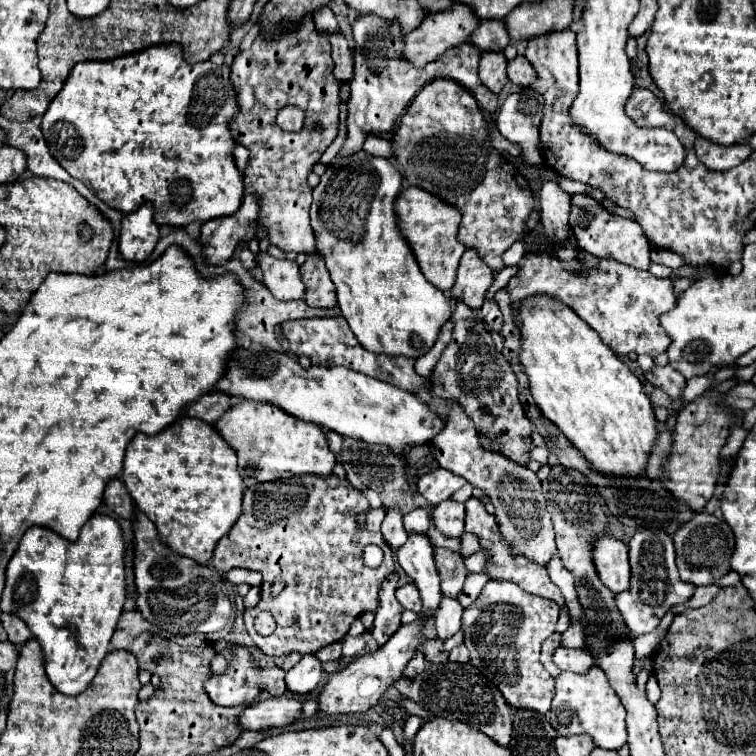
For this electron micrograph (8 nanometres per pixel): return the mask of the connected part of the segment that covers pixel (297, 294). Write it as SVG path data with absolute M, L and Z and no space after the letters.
M258 254L258 266L264 274L264 286L278 300L302 300L304 284L300 282L298 264L292 260L278 260L270 254Z

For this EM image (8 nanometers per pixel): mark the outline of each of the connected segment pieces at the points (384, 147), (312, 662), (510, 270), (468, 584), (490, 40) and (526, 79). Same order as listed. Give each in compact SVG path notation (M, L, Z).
M368 136L362 148L366 154L372 156L382 156L382 158L392 158L392 142L386 138L378 138L378 136Z
M306 654L294 668L290 668L286 672L286 688L292 694L308 694L310 690L314 690L320 684L322 678L324 678L322 662L318 662L314 656Z
M516 264L516 266L508 266L508 268L500 270L500 272L496 274L496 278L494 278L492 286L490 286L488 292L486 293L486 299L494 298L496 292L501 289L502 286L506 286L506 284L508 284L508 280L516 274L516 270L518 270L518 264Z
M468 572L468 574L466 574L464 588L462 588L462 594L464 594L464 596L458 596L458 598L456 598L456 600L460 602L460 606L468 608L468 606L474 602L474 598L480 594L482 586L484 586L488 580L490 580L490 578L488 578L488 576L484 576L484 574Z
M480 20L478 28L466 38L466 42L482 52L500 52L510 44L510 38L508 32L504 32L502 20Z
M516 56L514 60L508 62L508 80L516 86L530 86L536 82L536 72L532 66L528 66L528 60L524 56Z

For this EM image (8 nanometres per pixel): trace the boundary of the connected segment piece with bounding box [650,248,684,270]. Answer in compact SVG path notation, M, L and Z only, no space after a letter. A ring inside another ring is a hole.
M656 248L652 250L650 260L658 262L658 264L664 264L664 266L668 266L672 270L676 270L676 268L680 268L684 264L684 258L678 256L676 252L666 252L666 250L656 250Z

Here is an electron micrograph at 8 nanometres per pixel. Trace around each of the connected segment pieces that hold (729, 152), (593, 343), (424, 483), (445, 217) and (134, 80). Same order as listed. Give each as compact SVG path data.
M696 138L696 156L708 166L710 170L728 170L732 166L738 166L742 160L746 160L752 154L750 144L740 146L716 146L704 138Z
M528 296L518 306L516 326L520 330L518 360L524 366L524 374L530 380L530 392L542 414L554 422L566 438L592 462L602 474L636 476L642 474L650 450L658 436L658 422L654 408L644 394L642 382L628 370L628 366L600 340L600 336L578 314L552 296Z
M436 468L430 470L428 474L424 474L418 480L418 492L430 502L430 504L440 504L444 500L448 500L458 488L462 488L466 482L464 478L444 470L444 468Z
M414 186L400 192L400 196L396 198L394 210L398 218L398 228L406 238L406 242L410 244L422 274L438 290L448 292L456 282L458 262L460 262L460 256L464 254L464 246L460 246L460 242L456 240L460 214L456 214L452 206L444 206L444 202L440 202L438 198L432 198L432 194Z
M156 44L150 48L144 48L140 52L132 52L114 60L104 60L104 62L82 62L76 64L72 68L72 72L68 74L68 78L64 80L62 90L58 92L58 96L50 102L48 110L42 116L42 124L40 130L44 134L44 140L48 144L50 154L56 158L56 162L74 178L82 180L86 186L92 186L92 190L96 190L96 196L102 202L108 202L108 206L112 206L114 210L120 212L132 212L138 210L144 202L152 202L154 208L154 222L158 226L172 226L172 228L184 228L190 222L208 222L214 218L222 218L222 216L230 216L234 214L244 198L244 184L242 184L242 174L236 168L234 162L234 138L228 130L228 122L232 118L232 114L236 114L236 92L232 90L232 82L230 82L230 68L228 66L214 66L212 62L198 62L198 64L186 64L180 52L180 46L174 44Z

